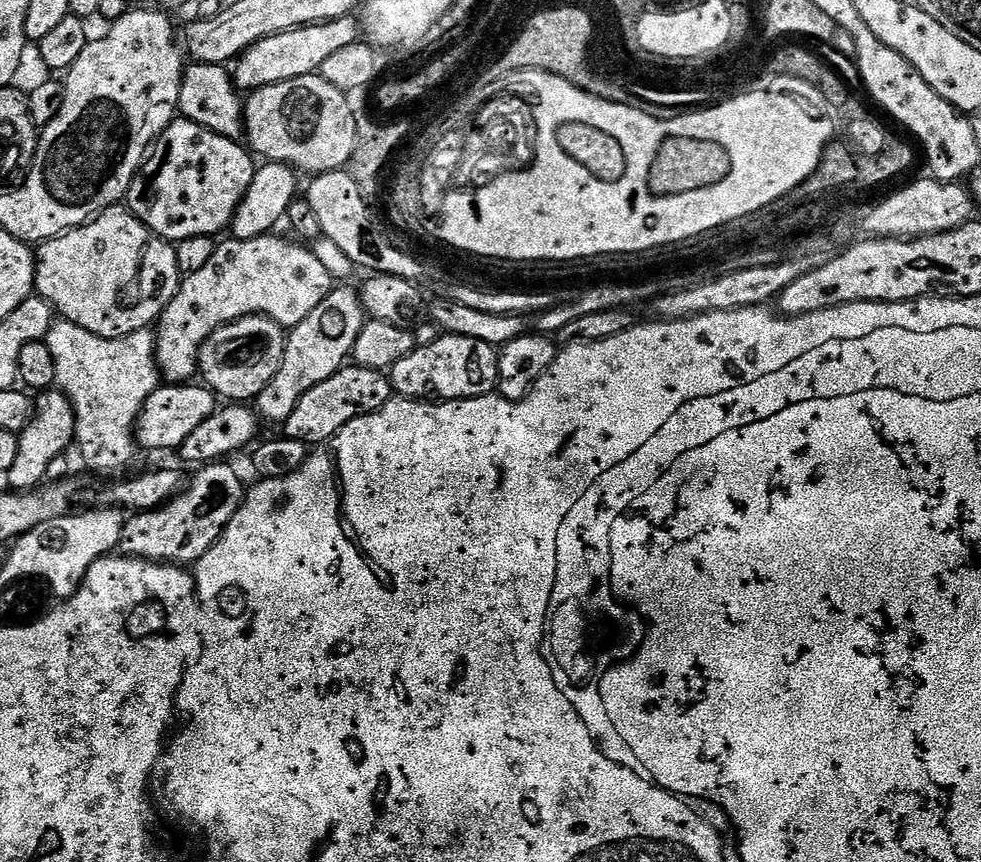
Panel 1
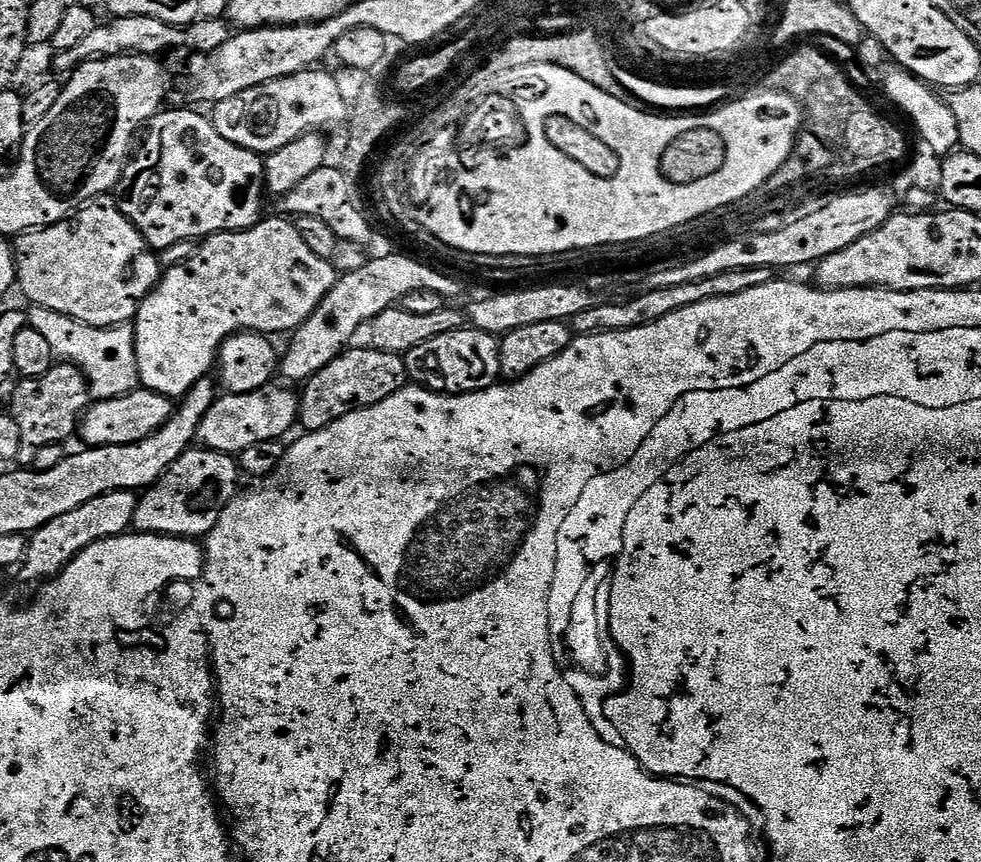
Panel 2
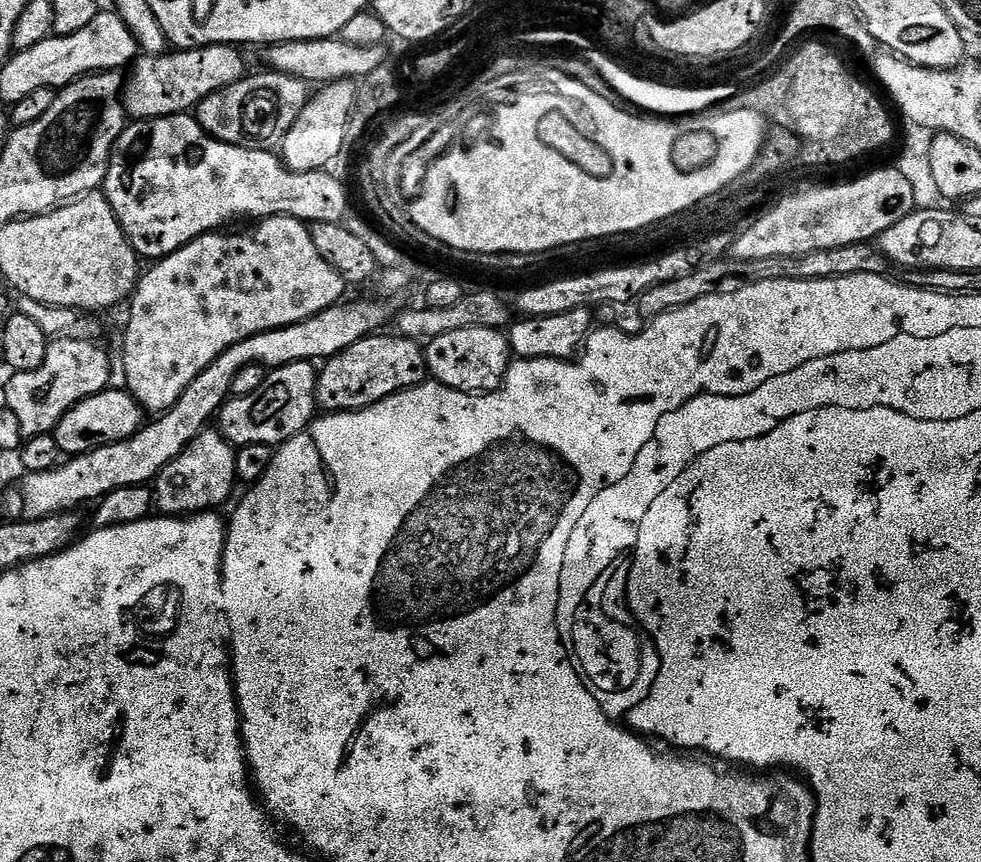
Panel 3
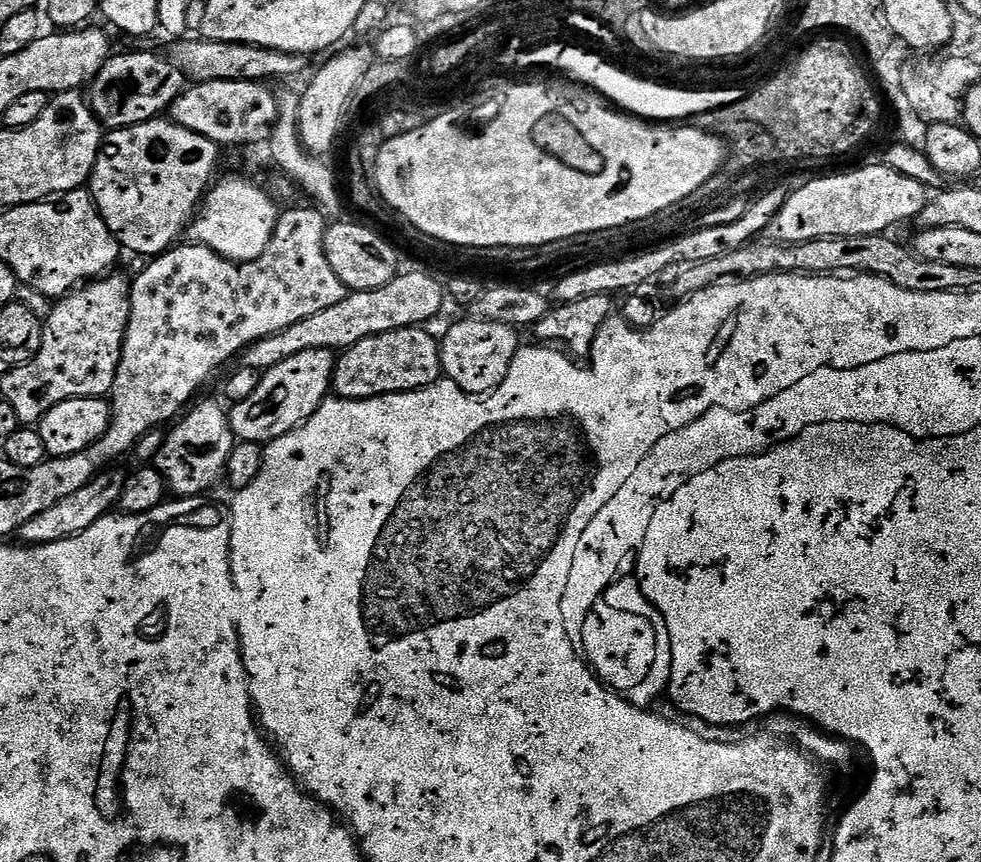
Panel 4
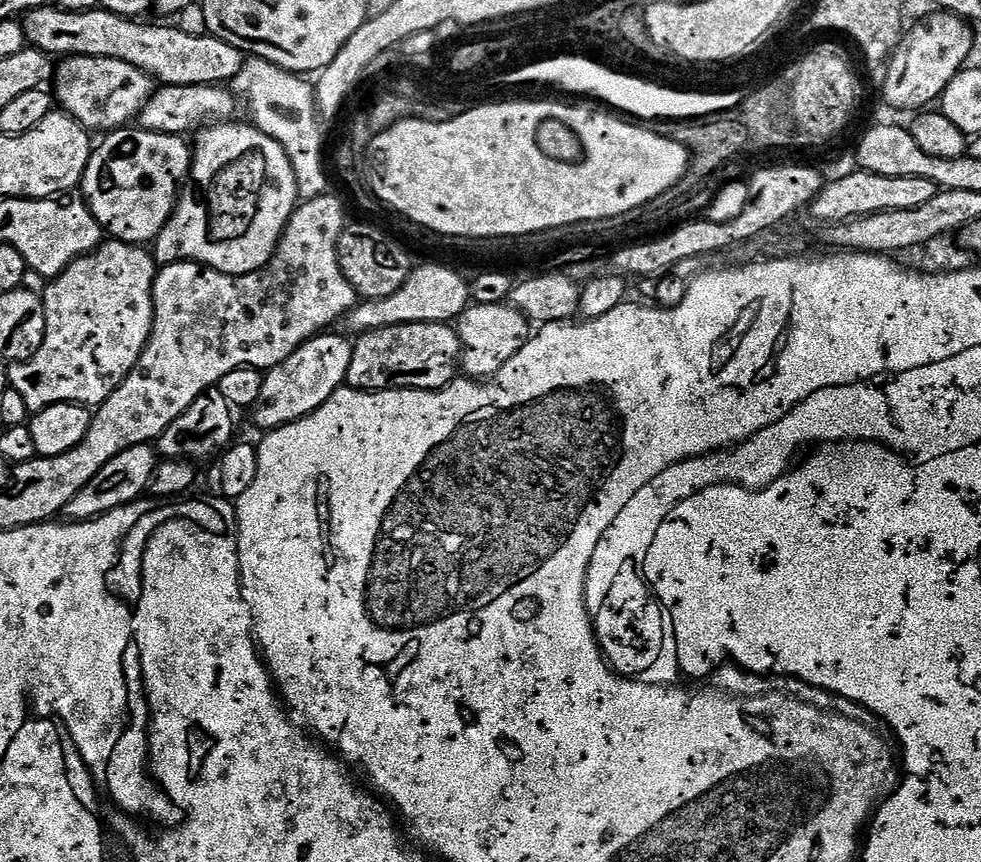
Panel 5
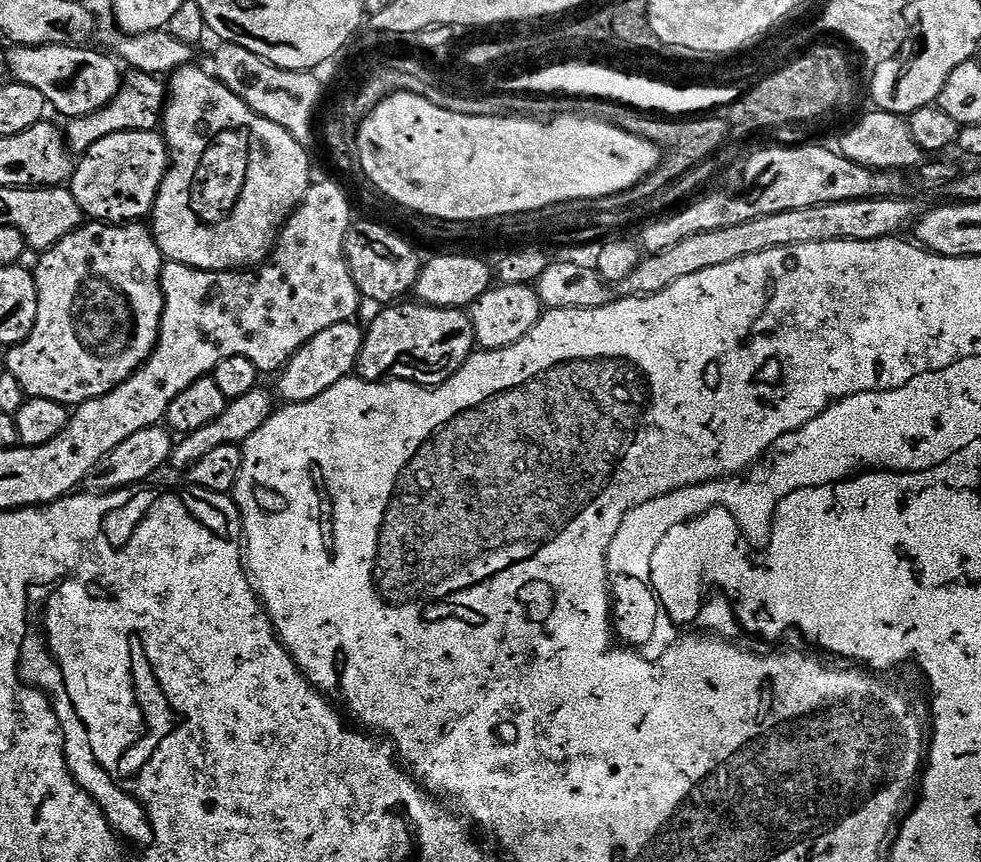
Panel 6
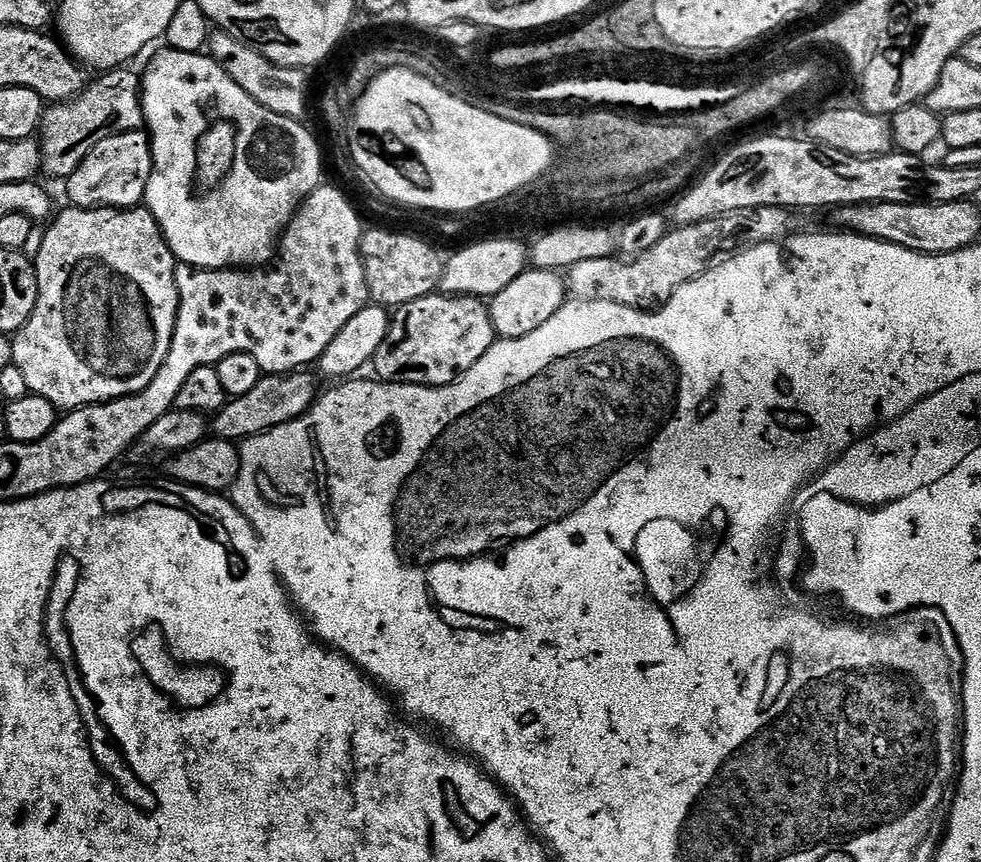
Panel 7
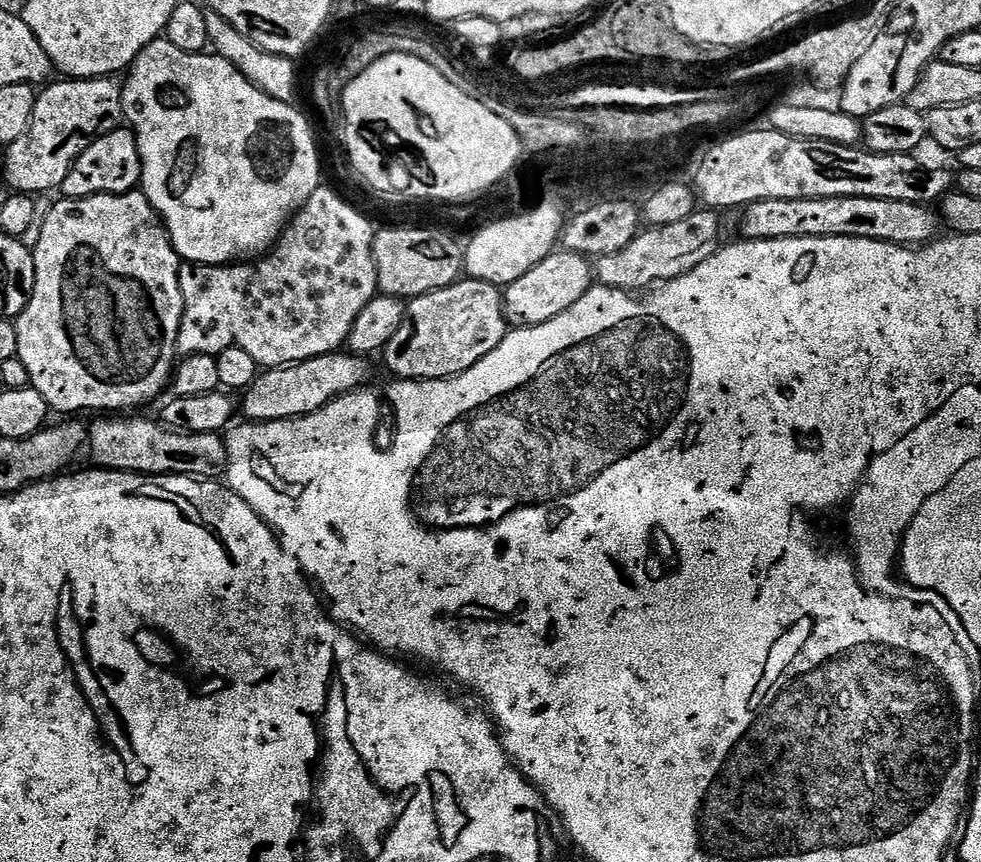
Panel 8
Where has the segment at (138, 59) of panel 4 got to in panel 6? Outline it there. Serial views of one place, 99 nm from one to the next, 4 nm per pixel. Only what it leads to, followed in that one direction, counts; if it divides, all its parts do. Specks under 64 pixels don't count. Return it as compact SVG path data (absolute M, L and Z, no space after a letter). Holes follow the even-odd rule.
M51 44L12 46L9 49L8 72L12 75L9 77L17 84L34 86L34 90L41 92L49 105L57 108L64 118L94 114L114 99L122 83L121 65L111 55L95 52L92 46Z

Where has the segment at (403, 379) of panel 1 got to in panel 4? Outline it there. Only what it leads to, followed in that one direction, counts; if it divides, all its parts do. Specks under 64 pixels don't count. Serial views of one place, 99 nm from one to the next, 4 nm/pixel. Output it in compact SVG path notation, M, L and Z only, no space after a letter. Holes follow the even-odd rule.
M467 318L460 320L440 340L440 367L443 375L453 380L467 396L483 398L506 378L510 362L522 346L517 329L502 322Z

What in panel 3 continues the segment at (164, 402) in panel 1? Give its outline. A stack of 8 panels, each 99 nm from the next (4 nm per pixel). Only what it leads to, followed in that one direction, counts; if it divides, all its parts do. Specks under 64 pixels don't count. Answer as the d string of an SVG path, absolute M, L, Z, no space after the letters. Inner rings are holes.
M109 387L90 398L78 401L62 418L62 422L58 422L54 435L65 457L81 456L133 436L142 426L140 416L142 417L140 403L131 392Z

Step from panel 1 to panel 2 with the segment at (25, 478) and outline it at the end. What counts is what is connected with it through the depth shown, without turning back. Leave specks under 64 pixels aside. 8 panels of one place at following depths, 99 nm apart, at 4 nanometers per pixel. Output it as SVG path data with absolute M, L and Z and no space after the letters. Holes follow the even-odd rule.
M57 363L42 378L19 381L20 385L12 392L12 408L10 415L18 422L18 430L22 430L22 450L19 463L31 465L36 456L51 444L64 444L71 436L77 435L80 417L90 407L88 380L75 363Z

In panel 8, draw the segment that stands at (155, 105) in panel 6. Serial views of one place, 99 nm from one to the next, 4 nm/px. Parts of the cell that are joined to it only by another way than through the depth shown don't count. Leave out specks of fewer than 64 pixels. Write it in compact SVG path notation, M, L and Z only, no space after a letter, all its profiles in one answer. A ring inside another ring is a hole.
M100 76L58 80L57 84L49 83L43 89L45 92L37 95L28 131L22 138L7 145L4 180L9 184L7 187L17 193L52 194L55 188L56 191L63 189L66 174L70 174L76 159L95 140L121 127L124 120L124 90L119 79Z

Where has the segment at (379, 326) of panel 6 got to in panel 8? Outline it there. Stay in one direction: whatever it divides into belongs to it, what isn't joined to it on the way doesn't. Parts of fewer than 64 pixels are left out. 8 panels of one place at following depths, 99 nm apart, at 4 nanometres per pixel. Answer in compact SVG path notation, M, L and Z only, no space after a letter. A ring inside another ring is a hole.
M461 278L455 284L425 296L413 296L404 309L404 321L382 349L384 364L401 380L450 380L461 376L508 335L504 298L495 284Z

